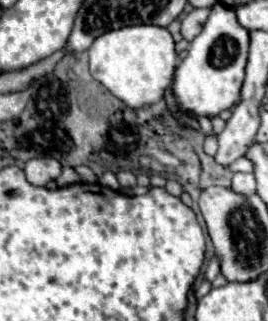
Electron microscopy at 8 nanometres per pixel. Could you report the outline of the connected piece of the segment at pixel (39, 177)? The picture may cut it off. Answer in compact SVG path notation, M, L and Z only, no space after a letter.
M35 158L25 166L25 176L33 186L45 186L49 180L57 180L61 164L55 158Z

